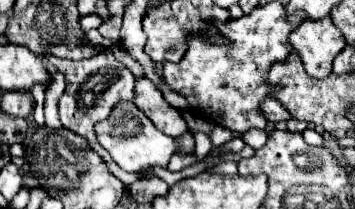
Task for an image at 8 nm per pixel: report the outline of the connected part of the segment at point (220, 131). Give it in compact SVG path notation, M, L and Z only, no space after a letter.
M216 126L214 131L210 133L210 139L212 139L213 148L217 148L221 146L222 143L230 141L232 137L242 137L242 133L234 133L234 131L230 131L230 129L220 126Z

